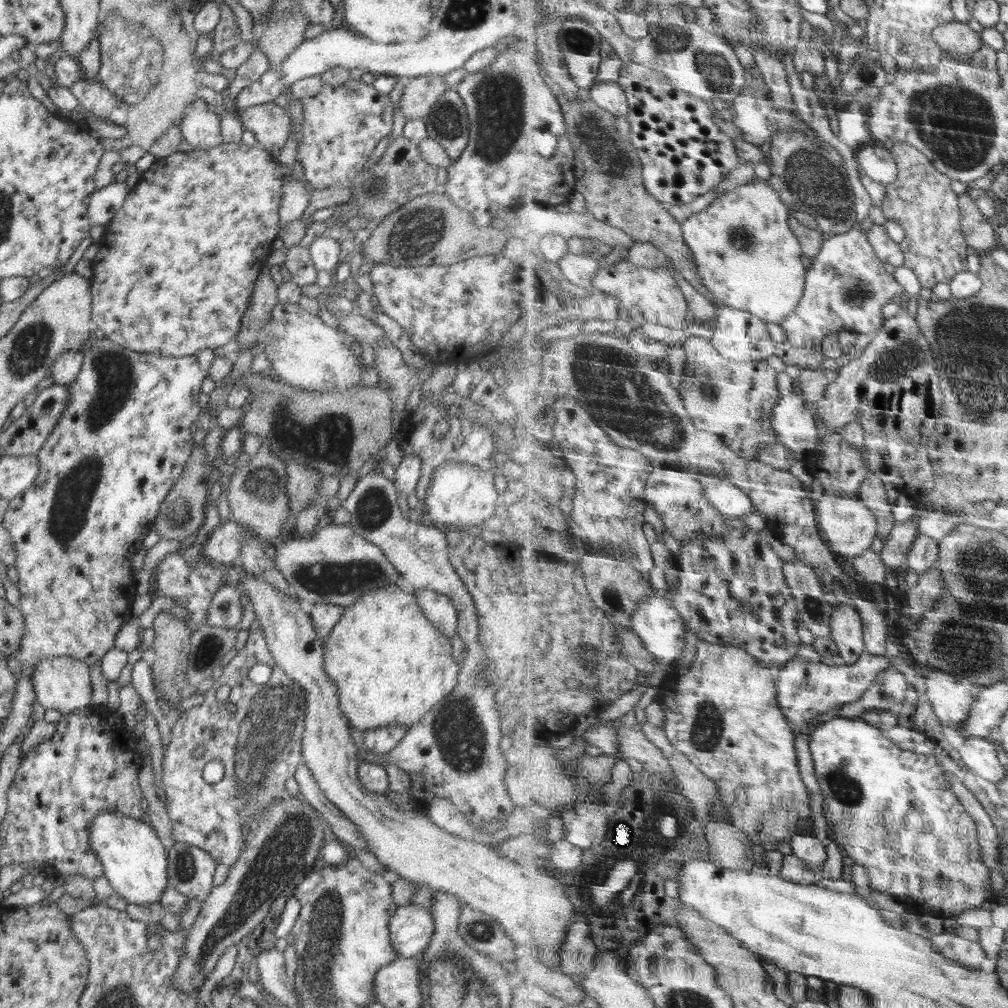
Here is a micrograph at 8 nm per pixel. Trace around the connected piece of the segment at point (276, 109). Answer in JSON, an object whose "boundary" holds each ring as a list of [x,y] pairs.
{"boundary":[[[283,102],[267,103],[249,107],[238,112],[240,123],[244,130],[250,131],[254,138],[266,147],[266,151],[277,158],[280,155],[280,150],[290,138],[290,118],[288,109]]]}

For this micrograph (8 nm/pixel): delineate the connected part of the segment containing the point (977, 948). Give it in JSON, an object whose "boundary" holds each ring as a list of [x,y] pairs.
{"boundary":[[[952,931],[935,935],[932,939],[933,947],[939,953],[969,969],[980,970],[982,962],[988,957],[988,952],[981,945],[981,941],[962,938]]]}

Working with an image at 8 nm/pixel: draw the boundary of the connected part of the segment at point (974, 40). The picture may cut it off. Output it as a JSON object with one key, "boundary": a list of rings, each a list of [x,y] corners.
{"boundary":[[[960,21],[943,24],[933,32],[933,37],[943,49],[954,52],[954,56],[973,55],[984,46],[982,35]]]}

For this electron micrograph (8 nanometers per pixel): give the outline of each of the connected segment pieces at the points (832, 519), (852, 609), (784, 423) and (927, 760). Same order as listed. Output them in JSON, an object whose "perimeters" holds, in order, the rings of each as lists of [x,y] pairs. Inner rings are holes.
{"perimeters":[[[[825,494],[817,504],[819,526],[826,533],[830,548],[840,555],[856,558],[872,549],[879,536],[879,520],[873,509],[860,497],[832,496]]],[[[839,605],[832,616],[832,637],[846,664],[860,660],[867,651],[862,613],[854,605]]],[[[798,391],[784,395],[773,412],[773,427],[777,429],[779,442],[786,445],[795,458],[804,460],[808,451],[820,446],[819,421],[814,407],[807,397]]],[[[836,717],[818,725],[810,735],[817,780],[831,811],[837,842],[845,854],[870,870],[870,888],[882,892],[880,874],[894,874],[894,888],[888,893],[908,898],[926,896],[930,906],[932,900],[936,902],[934,910],[944,910],[948,916],[960,916],[995,899],[992,870],[982,860],[976,820],[952,792],[935,754],[917,754],[910,746],[892,742],[878,725],[863,718]]]]}

